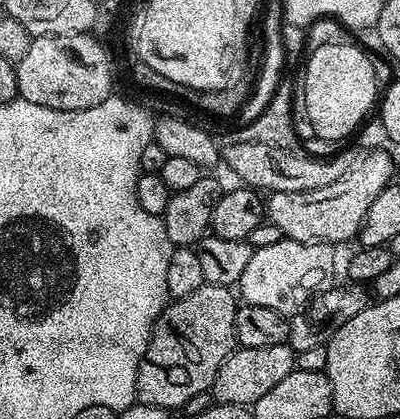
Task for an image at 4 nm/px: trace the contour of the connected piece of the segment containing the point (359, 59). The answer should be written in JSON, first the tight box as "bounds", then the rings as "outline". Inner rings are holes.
{"bounds":[299,42,379,142],"outline":[[[350,42],[345,48],[322,49],[320,54],[313,56],[313,61],[304,61],[305,81],[300,81],[299,86],[306,95],[307,115],[311,118],[312,129],[319,139],[331,139],[345,142],[349,135],[364,122],[369,116],[369,111],[374,111],[379,100],[377,86],[377,69],[374,61],[369,61],[369,56],[357,44]]]}

